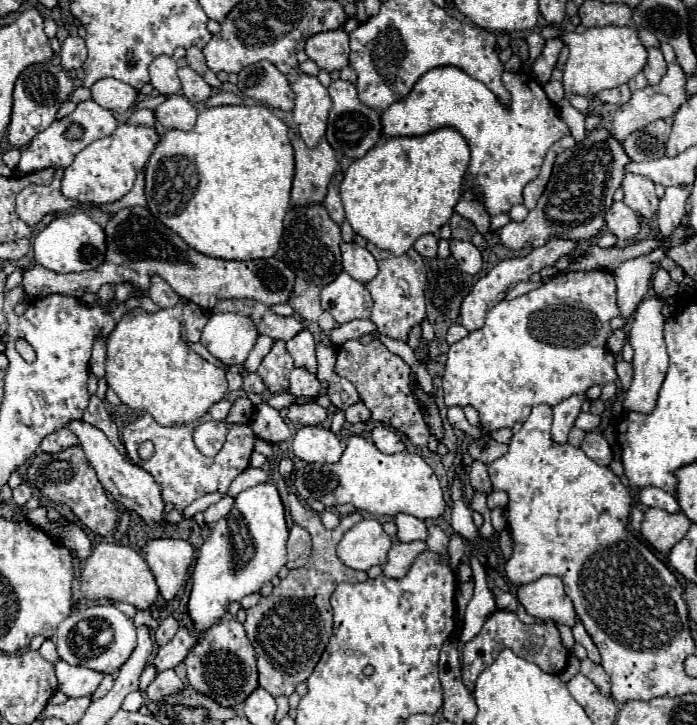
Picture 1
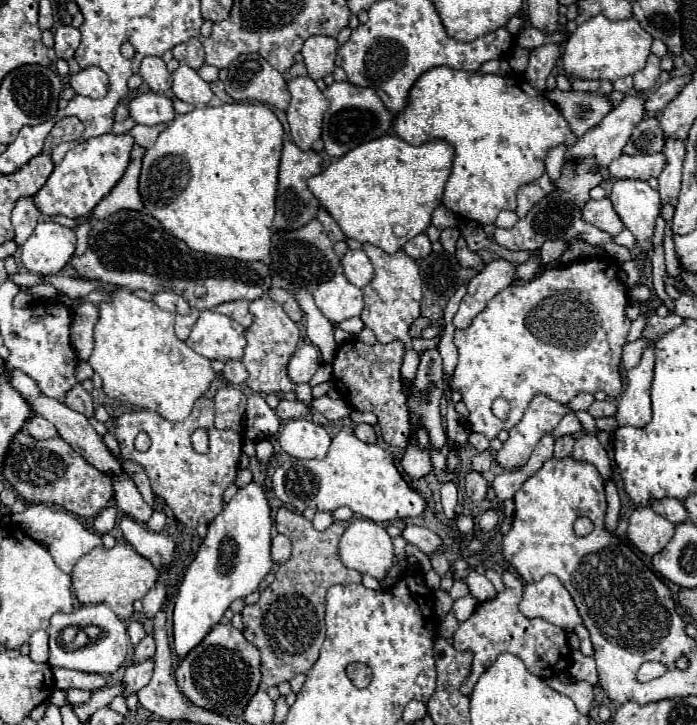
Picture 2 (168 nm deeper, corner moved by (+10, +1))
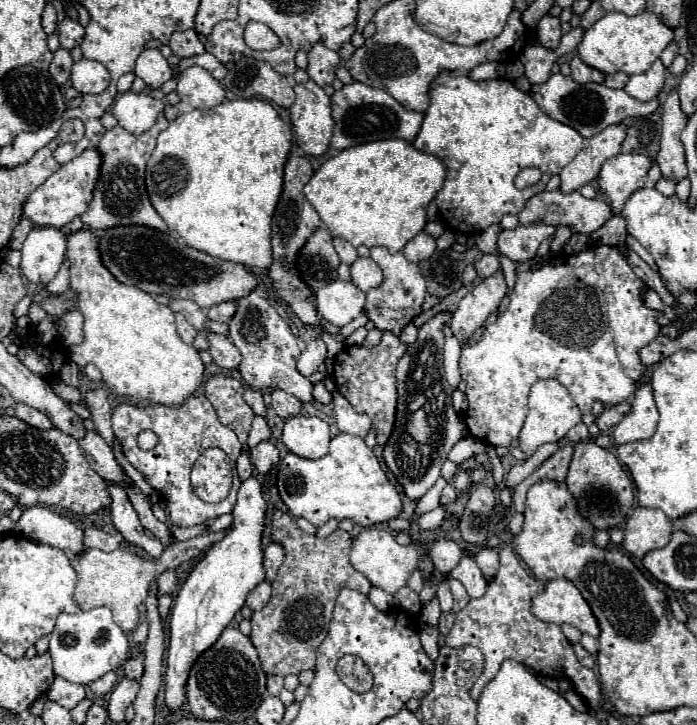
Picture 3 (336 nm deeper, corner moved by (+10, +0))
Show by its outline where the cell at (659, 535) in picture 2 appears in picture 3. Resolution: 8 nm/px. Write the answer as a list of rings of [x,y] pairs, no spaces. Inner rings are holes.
[[[636,508],[624,528],[624,550],[636,558],[642,558],[654,548],[662,548],[670,542],[672,522],[658,508]]]

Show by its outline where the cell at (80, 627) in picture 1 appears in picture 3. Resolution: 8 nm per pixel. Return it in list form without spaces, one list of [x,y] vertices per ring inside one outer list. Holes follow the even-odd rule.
[[[92,608],[88,612],[60,614],[56,626],[50,634],[50,654],[54,660],[54,674],[86,686],[98,678],[102,678],[110,670],[118,670],[128,658],[128,636],[118,628],[112,620],[112,612],[108,608]]]

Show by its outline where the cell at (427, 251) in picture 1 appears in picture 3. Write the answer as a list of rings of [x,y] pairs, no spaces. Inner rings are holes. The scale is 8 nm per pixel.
[[[420,232],[418,236],[414,236],[404,248],[402,248],[402,254],[414,262],[414,264],[420,264],[422,260],[430,258],[432,252],[436,250],[436,240],[424,232]]]

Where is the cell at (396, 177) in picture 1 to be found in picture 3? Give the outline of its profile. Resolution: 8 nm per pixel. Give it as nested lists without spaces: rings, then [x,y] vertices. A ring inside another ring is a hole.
[[[392,138],[350,146],[326,160],[304,186],[304,196],[334,238],[344,238],[354,248],[384,246],[398,252],[424,228],[426,208],[444,178],[446,168],[440,158]]]

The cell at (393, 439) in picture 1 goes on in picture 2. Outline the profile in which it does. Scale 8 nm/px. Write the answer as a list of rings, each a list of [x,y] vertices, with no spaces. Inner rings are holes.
[[[356,425],[354,435],[356,435],[360,441],[368,443],[368,445],[378,443],[378,435],[376,435],[376,431],[374,431],[374,427],[372,427],[372,425]]]

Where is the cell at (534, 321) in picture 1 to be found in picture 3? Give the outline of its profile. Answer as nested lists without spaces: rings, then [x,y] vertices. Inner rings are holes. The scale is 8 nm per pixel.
[[[596,244],[580,254],[558,256],[554,262],[546,262],[540,268],[516,274],[516,288],[510,296],[510,306],[504,314],[490,324],[476,344],[464,344],[460,356],[460,374],[466,382],[468,410],[466,426],[470,434],[490,446],[510,446],[522,430],[526,418],[528,392],[534,382],[554,378],[568,388],[582,414],[592,412],[592,404],[600,400],[604,406],[614,406],[628,400],[638,380],[626,376],[618,352],[614,352],[614,340],[610,340],[610,324],[606,324],[606,284],[610,284],[610,268],[622,268],[628,264],[628,248],[610,248]]]

